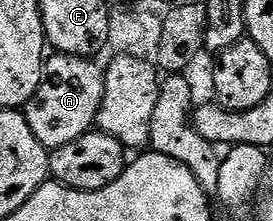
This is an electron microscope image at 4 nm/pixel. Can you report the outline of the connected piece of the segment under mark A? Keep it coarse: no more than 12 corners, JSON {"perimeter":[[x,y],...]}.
{"perimeter":[[54,53],[23,107],[52,152],[90,133],[105,71]]}

